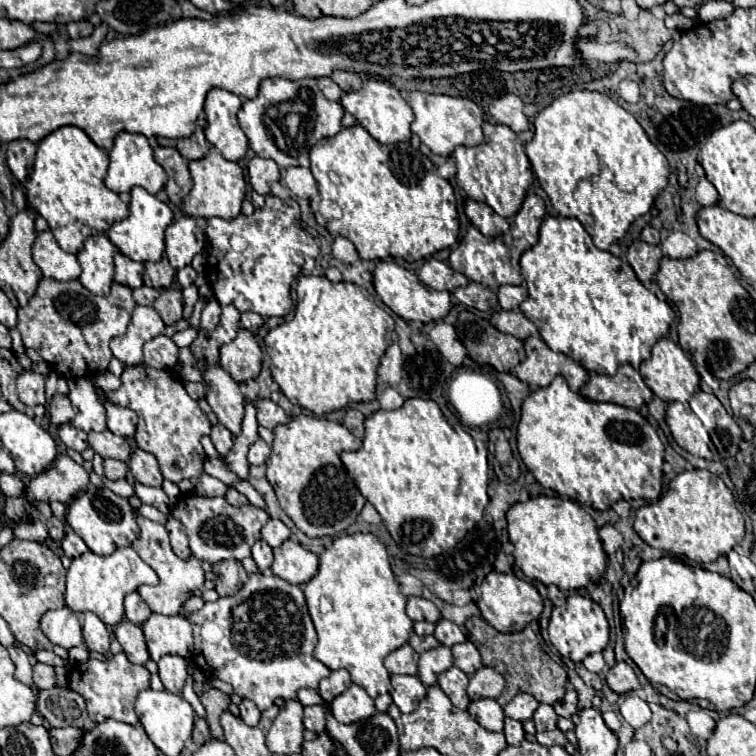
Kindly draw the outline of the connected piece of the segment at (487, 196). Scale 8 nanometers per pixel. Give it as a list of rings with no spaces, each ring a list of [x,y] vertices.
[[[486,121],[484,125],[484,143],[478,147],[456,147],[454,161],[456,161],[456,181],[458,187],[464,189],[464,193],[474,199],[490,205],[494,213],[500,217],[514,217],[520,209],[528,187],[534,179],[529,159],[525,153],[522,143],[518,141],[516,133],[500,123]]]

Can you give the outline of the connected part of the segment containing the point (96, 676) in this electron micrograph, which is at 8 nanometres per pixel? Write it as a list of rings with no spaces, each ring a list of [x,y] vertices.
[[[118,653],[110,661],[98,661],[98,659],[90,657],[88,661],[74,665],[70,671],[68,683],[70,683],[70,689],[74,689],[76,693],[80,693],[86,699],[88,715],[94,723],[102,723],[106,719],[116,719],[116,721],[122,721],[128,725],[138,725],[134,701],[142,689],[150,687],[150,673],[146,667],[130,663],[124,653]]]

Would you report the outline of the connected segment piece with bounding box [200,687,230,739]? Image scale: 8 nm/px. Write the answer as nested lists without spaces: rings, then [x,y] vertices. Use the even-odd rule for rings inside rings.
[[[210,687],[210,689],[206,689],[206,691],[200,695],[200,701],[202,701],[204,709],[206,709],[206,723],[208,723],[208,727],[210,727],[212,737],[222,739],[222,727],[220,727],[218,719],[220,719],[220,713],[224,713],[224,711],[228,709],[230,697],[228,697],[226,693],[222,693],[220,689]]]

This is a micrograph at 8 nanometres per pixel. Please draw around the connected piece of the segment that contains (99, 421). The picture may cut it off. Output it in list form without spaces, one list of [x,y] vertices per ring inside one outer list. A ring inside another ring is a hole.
[[[70,379],[68,381],[68,397],[76,409],[76,417],[72,419],[74,427],[82,431],[106,431],[106,409],[98,395],[92,389],[96,385],[90,379]]]

